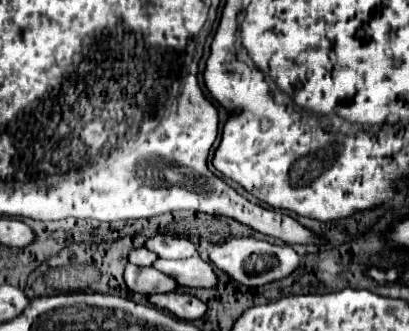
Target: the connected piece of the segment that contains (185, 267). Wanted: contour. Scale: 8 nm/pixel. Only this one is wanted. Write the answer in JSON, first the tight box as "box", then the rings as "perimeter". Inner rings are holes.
{"box":[153,255,217,287],"perimeter":[[[193,255],[189,259],[177,259],[177,261],[165,261],[157,259],[153,267],[177,281],[181,287],[215,287],[217,277],[209,263],[205,263],[199,255]]]}

